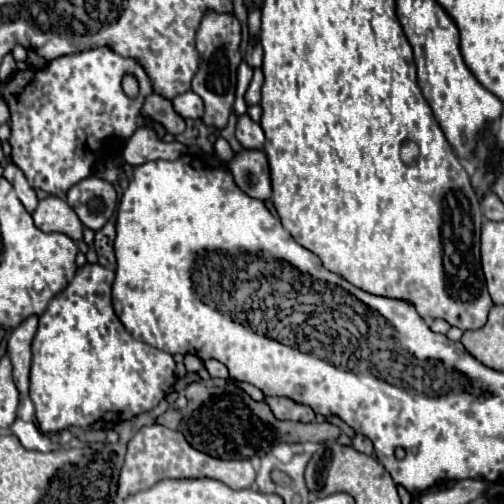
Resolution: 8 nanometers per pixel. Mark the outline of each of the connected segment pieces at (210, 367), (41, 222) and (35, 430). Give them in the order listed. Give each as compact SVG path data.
M209 359L209 361L205 361L205 369L209 371L209 375L211 375L213 379L217 379L217 377L227 379L227 377L229 377L229 375L227 375L227 367L225 367L223 363L219 363L217 359Z
M53 195L39 201L33 213L33 221L45 233L65 233L73 241L81 241L83 237L83 223L75 215L75 211L67 205L67 201Z
M17 419L11 425L11 433L17 435L17 439L21 441L21 445L25 449L35 449L35 451L57 451L61 445L59 443L51 443L51 439L39 431L39 427L33 421L21 421Z

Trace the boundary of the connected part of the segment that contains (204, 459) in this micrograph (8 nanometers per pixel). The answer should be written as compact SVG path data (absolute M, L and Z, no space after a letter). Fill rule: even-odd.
M147 425L141 427L131 441L127 443L127 453L125 453L125 463L119 475L119 489L117 497L127 499L129 495L153 487L161 479L183 479L183 477L209 477L217 479L231 489L247 489L255 483L255 469L247 459L215 459L209 457L197 449L193 449L185 437L181 437L179 431L171 431L163 425Z

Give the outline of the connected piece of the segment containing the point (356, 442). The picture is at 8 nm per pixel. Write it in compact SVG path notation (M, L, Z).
M356 434L352 438L352 445L357 451L371 455L373 453L373 445L367 437L362 434Z

